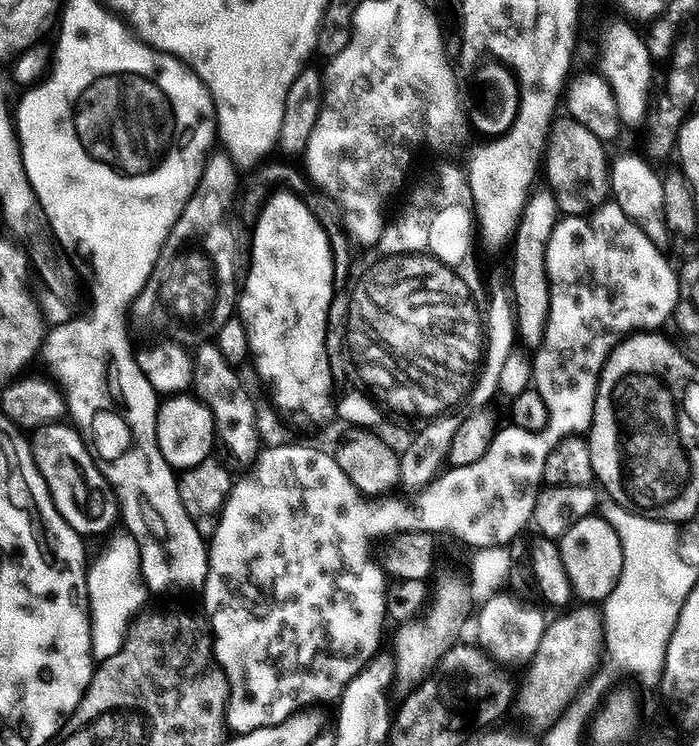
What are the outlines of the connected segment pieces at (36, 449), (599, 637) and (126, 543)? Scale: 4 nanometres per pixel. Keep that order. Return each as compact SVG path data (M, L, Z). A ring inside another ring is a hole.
M53 422L45 424L42 428L37 428L31 433L30 443L32 445L32 463L38 466L46 486L50 490L50 498L66 518L66 522L74 531L79 532L85 538L91 538L95 532L108 532L112 528L112 523L118 520L118 501L115 492L109 488L106 478L98 470L96 461L92 459L91 452L84 442L84 437L76 431L75 427L68 422Z
M573 607L560 614L553 624L551 621L547 625L542 642L527 665L527 676L524 681L519 681L514 708L539 730L547 730L564 713L573 696L584 687L601 663L604 617L597 609L596 612L592 609L595 607L580 607L584 608Z
M121 535L100 557L91 561L88 570L88 615L92 621L92 659L99 662L106 658L114 658L128 637L128 627L145 607L146 589L140 579L140 554L138 542L133 536Z

